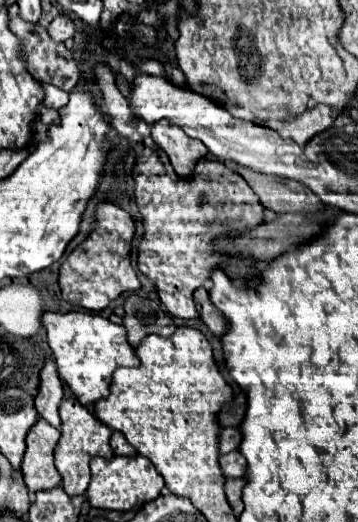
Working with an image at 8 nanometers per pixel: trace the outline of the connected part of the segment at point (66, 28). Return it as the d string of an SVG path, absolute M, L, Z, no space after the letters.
M57 16L51 24L49 24L49 36L55 40L55 42L65 42L69 38L73 38L75 34L75 24L69 16Z

